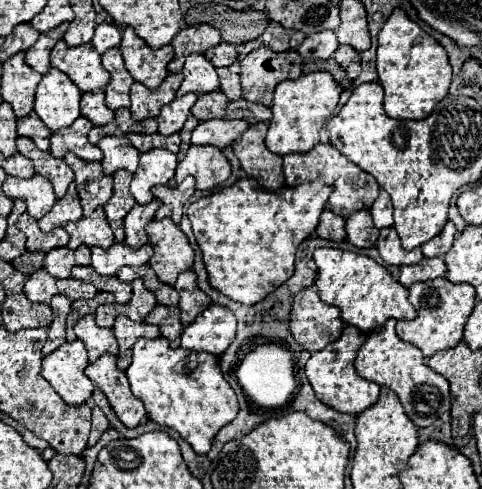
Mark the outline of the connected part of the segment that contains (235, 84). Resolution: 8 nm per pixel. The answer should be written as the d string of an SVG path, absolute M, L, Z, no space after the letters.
M218 68L218 76L220 76L220 90L226 94L228 100L242 98L242 86L238 74L230 72L228 68Z

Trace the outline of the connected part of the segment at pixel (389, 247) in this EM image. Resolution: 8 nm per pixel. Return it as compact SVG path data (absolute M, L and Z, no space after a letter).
M384 228L384 230L380 230L376 248L378 248L380 256L384 258L384 262L396 264L396 266L418 264L418 262L424 258L420 248L414 248L414 250L406 252L406 250L400 246L400 238L398 238L398 232L396 232L394 228Z

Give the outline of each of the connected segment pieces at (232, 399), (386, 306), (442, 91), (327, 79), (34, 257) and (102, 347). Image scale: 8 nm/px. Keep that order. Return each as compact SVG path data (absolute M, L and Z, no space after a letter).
M164 336L154 340L138 338L132 364L126 370L132 394L144 402L148 418L160 426L174 428L198 454L206 454L222 426L238 414L238 400L232 386L224 380L218 358L184 348L170 348Z
M318 248L314 250L314 262L318 266L316 286L322 302L340 308L340 316L346 324L352 324L362 332L372 332L388 318L412 320L418 316L408 300L408 288L396 282L392 274L372 258L338 248Z
M396 8L384 22L380 34L378 34L378 50L376 50L376 68L378 68L378 82L382 84L386 96L384 96L384 110L390 118L398 120L422 120L426 118L432 108L448 94L450 82L452 82L452 68L448 64L448 54L444 48L428 36L416 22L412 22L402 8Z
M328 72L302 74L296 80L284 80L274 90L272 122L266 134L266 148L278 156L292 152L310 152L320 142L320 130L328 118L332 118L340 98L340 88Z
M22 252L16 260L12 260L12 266L22 272L24 276L30 276L34 272L38 272L44 264L44 254L42 252Z
M86 314L82 316L76 326L74 326L76 336L86 344L88 350L88 360L94 362L96 358L100 358L102 354L118 354L118 342L114 338L114 334L106 328L96 326L94 322L94 314Z

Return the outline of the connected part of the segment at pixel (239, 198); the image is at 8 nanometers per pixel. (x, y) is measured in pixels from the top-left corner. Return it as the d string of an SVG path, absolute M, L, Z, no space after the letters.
M242 178L232 186L190 204L188 218L192 222L196 242L202 250L210 286L220 290L222 294L228 294L234 302L240 302L246 306L252 306L264 300L270 292L274 292L280 284L284 284L294 274L296 248L302 240L306 240L316 230L330 192L332 188L320 182L310 182L302 186L287 186L284 182L284 188L272 192L272 190L264 190L252 178Z

